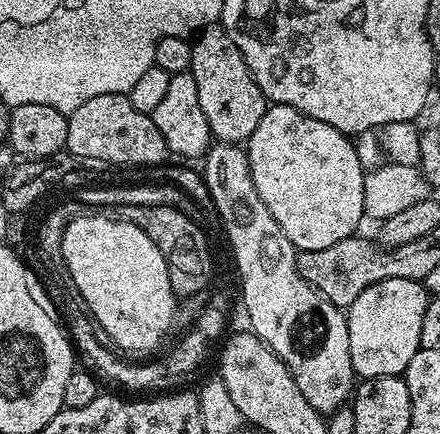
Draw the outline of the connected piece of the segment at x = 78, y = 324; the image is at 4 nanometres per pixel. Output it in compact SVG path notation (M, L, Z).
M49 249L39 251L39 263L35 263L30 270L33 272L34 278L35 276L39 278L39 283L43 286L44 293L47 294L48 300L46 299L46 302L50 304L54 314L61 320L62 326L65 328L76 352L82 358L84 355L92 363L90 366L104 380L106 380L105 378L112 379L113 382L120 383L123 387L132 387L135 390L132 392L135 393L155 393L160 389L170 388L172 385L175 385L170 385L170 383L175 383L178 379L183 379L186 375L193 374L198 369L199 362L203 359L203 354L210 349L211 343L216 342L215 344L218 344L224 338L225 330L223 331L223 326L226 325L227 318L231 315L231 307L227 303L211 303L196 317L195 327L189 328L184 333L183 340L160 363L126 363L125 360L118 359L118 357L123 357L116 354L97 334L96 328L93 326L92 316L88 312L87 305L84 303L81 293L73 281L73 277L64 273L62 268L57 267L57 269L54 269L51 258Z

